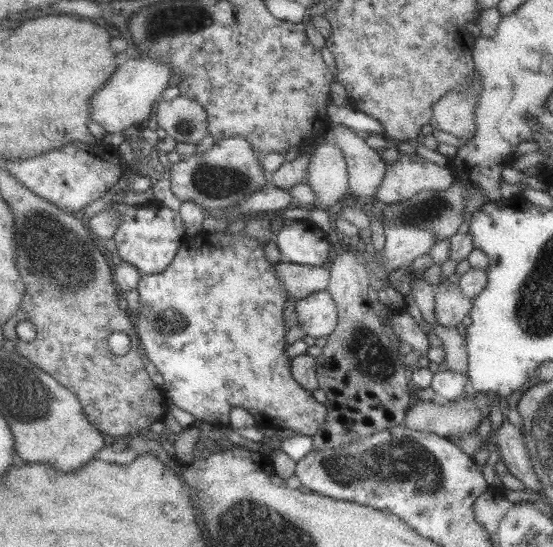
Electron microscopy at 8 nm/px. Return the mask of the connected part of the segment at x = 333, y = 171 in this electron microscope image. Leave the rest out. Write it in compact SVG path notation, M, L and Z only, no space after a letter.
M326 143L316 146L310 161L308 161L308 169L306 169L306 184L316 194L316 199L313 202L314 206L318 207L319 203L330 206L336 201L340 201L349 191L347 179L346 164L340 149Z

